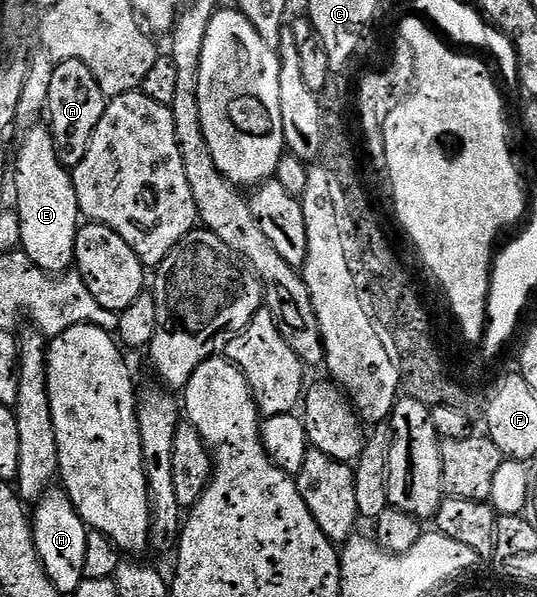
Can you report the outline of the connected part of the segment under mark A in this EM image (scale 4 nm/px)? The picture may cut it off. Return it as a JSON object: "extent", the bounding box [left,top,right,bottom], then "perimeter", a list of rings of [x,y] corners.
{"extent":[46,59,109,170],"perimeter":[[[82,59],[55,62],[54,75],[50,78],[46,124],[52,132],[58,159],[65,169],[74,170],[78,163],[82,163],[82,159],[86,159],[86,151],[90,151],[90,139],[94,139],[94,131],[98,123],[102,123],[102,115],[106,115],[109,100],[102,87],[98,87],[94,71],[90,71]]]}

